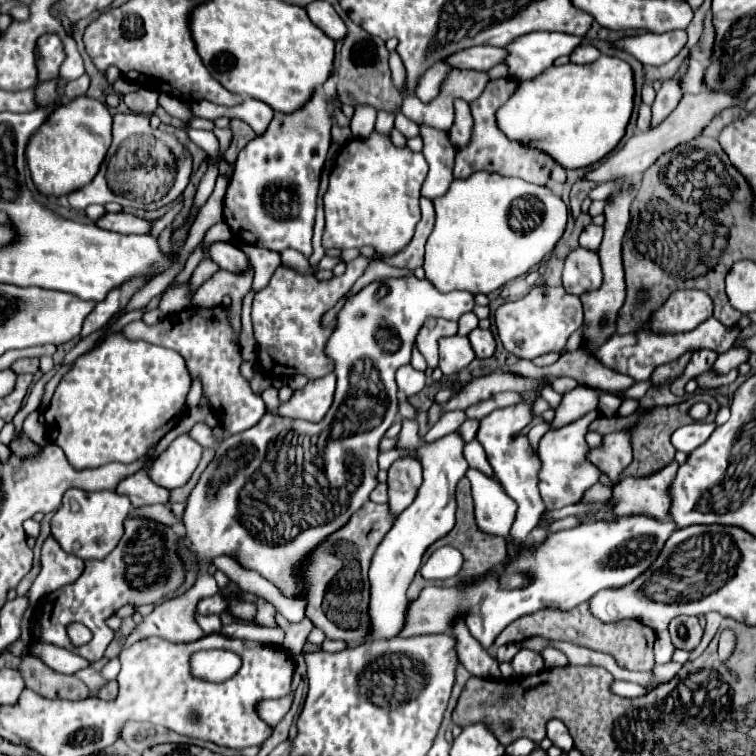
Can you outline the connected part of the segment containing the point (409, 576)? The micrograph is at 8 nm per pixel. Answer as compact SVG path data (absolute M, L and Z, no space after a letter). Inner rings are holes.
M402 421L402 431L396 441L396 449L414 449L424 467L424 483L418 491L412 505L398 515L394 527L388 531L384 541L374 553L370 565L370 619L372 619L372 635L370 639L390 639L402 631L406 625L406 589L410 587L416 571L420 569L424 551L450 533L454 527L454 511L456 499L454 491L458 481L464 477L468 463L464 459L464 439L458 431L444 435L434 443L426 443L418 435L418 423Z

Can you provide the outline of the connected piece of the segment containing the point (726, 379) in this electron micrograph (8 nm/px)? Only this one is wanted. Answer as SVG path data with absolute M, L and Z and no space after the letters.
M708 369L706 373L702 373L702 375L694 377L694 379L696 379L696 383L698 383L700 389L718 389L722 385L730 385L736 379L736 375L738 375L736 369L732 369L730 373L724 373L724 375L716 373L714 369Z

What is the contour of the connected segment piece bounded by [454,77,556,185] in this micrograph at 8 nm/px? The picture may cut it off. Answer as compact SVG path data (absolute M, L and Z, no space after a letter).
M504 77L504 79L492 79L488 81L486 89L482 91L482 95L470 103L470 111L474 117L474 127L472 127L472 137L468 147L464 147L462 151L456 153L456 167L454 167L454 177L466 179L476 171L488 171L488 173L498 173L504 177L520 177L528 183L536 183L536 185L546 185L550 179L550 171L556 165L554 159L550 159L550 155L546 155L544 151L534 151L534 147L522 147L522 143L514 143L512 139L506 139L506 135L502 135L502 131L498 131L496 127L496 111L498 107L502 107L502 103L506 103L510 99L510 95L514 95L518 83L514 83L514 79Z

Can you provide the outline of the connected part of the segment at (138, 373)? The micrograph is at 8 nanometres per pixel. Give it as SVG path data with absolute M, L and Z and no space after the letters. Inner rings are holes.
M110 333L96 349L78 357L62 377L50 407L44 411L46 427L72 467L134 463L170 431L162 425L178 423L178 417L186 411L190 387L192 377L180 353Z

